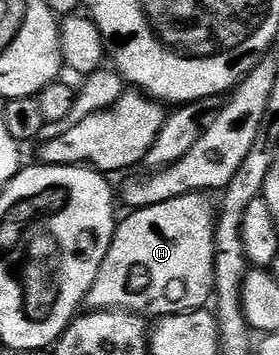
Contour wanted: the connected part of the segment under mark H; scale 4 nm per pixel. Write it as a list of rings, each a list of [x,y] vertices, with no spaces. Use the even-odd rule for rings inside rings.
[[[190,192],[181,198],[169,198],[169,202],[157,202],[157,206],[145,206],[136,208],[130,214],[118,221],[115,237],[111,240],[109,250],[105,254],[105,262],[101,262],[101,270],[97,270],[97,278],[89,290],[85,304],[92,312],[102,312],[104,310],[122,310],[134,312],[137,316],[144,318],[162,318],[165,316],[176,316],[182,312],[197,312],[208,307],[215,291],[215,222],[217,219],[216,205],[211,205],[212,197],[207,194]]]

